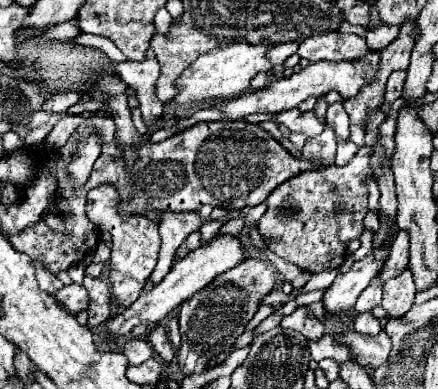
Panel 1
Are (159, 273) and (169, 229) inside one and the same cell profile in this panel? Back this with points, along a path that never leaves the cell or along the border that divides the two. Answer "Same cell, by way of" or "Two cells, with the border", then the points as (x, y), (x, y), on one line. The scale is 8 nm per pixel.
Same cell, by way of (166, 252)

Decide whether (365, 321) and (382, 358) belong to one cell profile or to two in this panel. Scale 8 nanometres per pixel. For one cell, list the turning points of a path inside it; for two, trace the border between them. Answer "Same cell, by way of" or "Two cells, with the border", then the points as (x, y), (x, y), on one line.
Two cells, with the border (355, 330), (356, 332), (358, 332), (358, 334), (377, 336), (383, 329)

